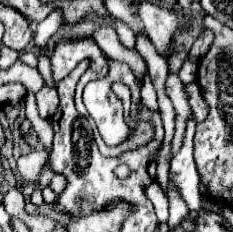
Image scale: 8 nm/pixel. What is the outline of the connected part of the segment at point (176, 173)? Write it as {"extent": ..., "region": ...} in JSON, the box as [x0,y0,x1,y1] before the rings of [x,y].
{"extent":[170,116,202,210],"region":[[[194,116],[188,118],[186,124],[186,134],[184,134],[184,144],[180,148],[180,152],[172,158],[170,164],[170,180],[174,180],[180,188],[182,198],[186,200],[190,210],[200,210],[202,208],[202,196],[198,192],[198,184],[200,184],[200,174],[196,170],[196,164],[192,160],[192,138],[196,132],[196,120]]]}

